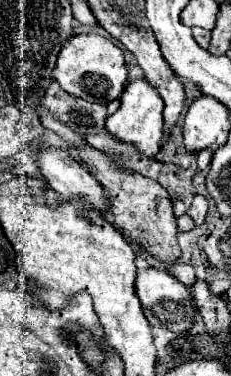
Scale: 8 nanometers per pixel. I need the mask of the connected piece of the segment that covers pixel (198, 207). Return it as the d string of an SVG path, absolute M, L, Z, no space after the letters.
M194 195L190 207L188 207L188 215L196 221L196 225L204 223L204 217L206 217L206 211L208 211L208 199L204 195Z

